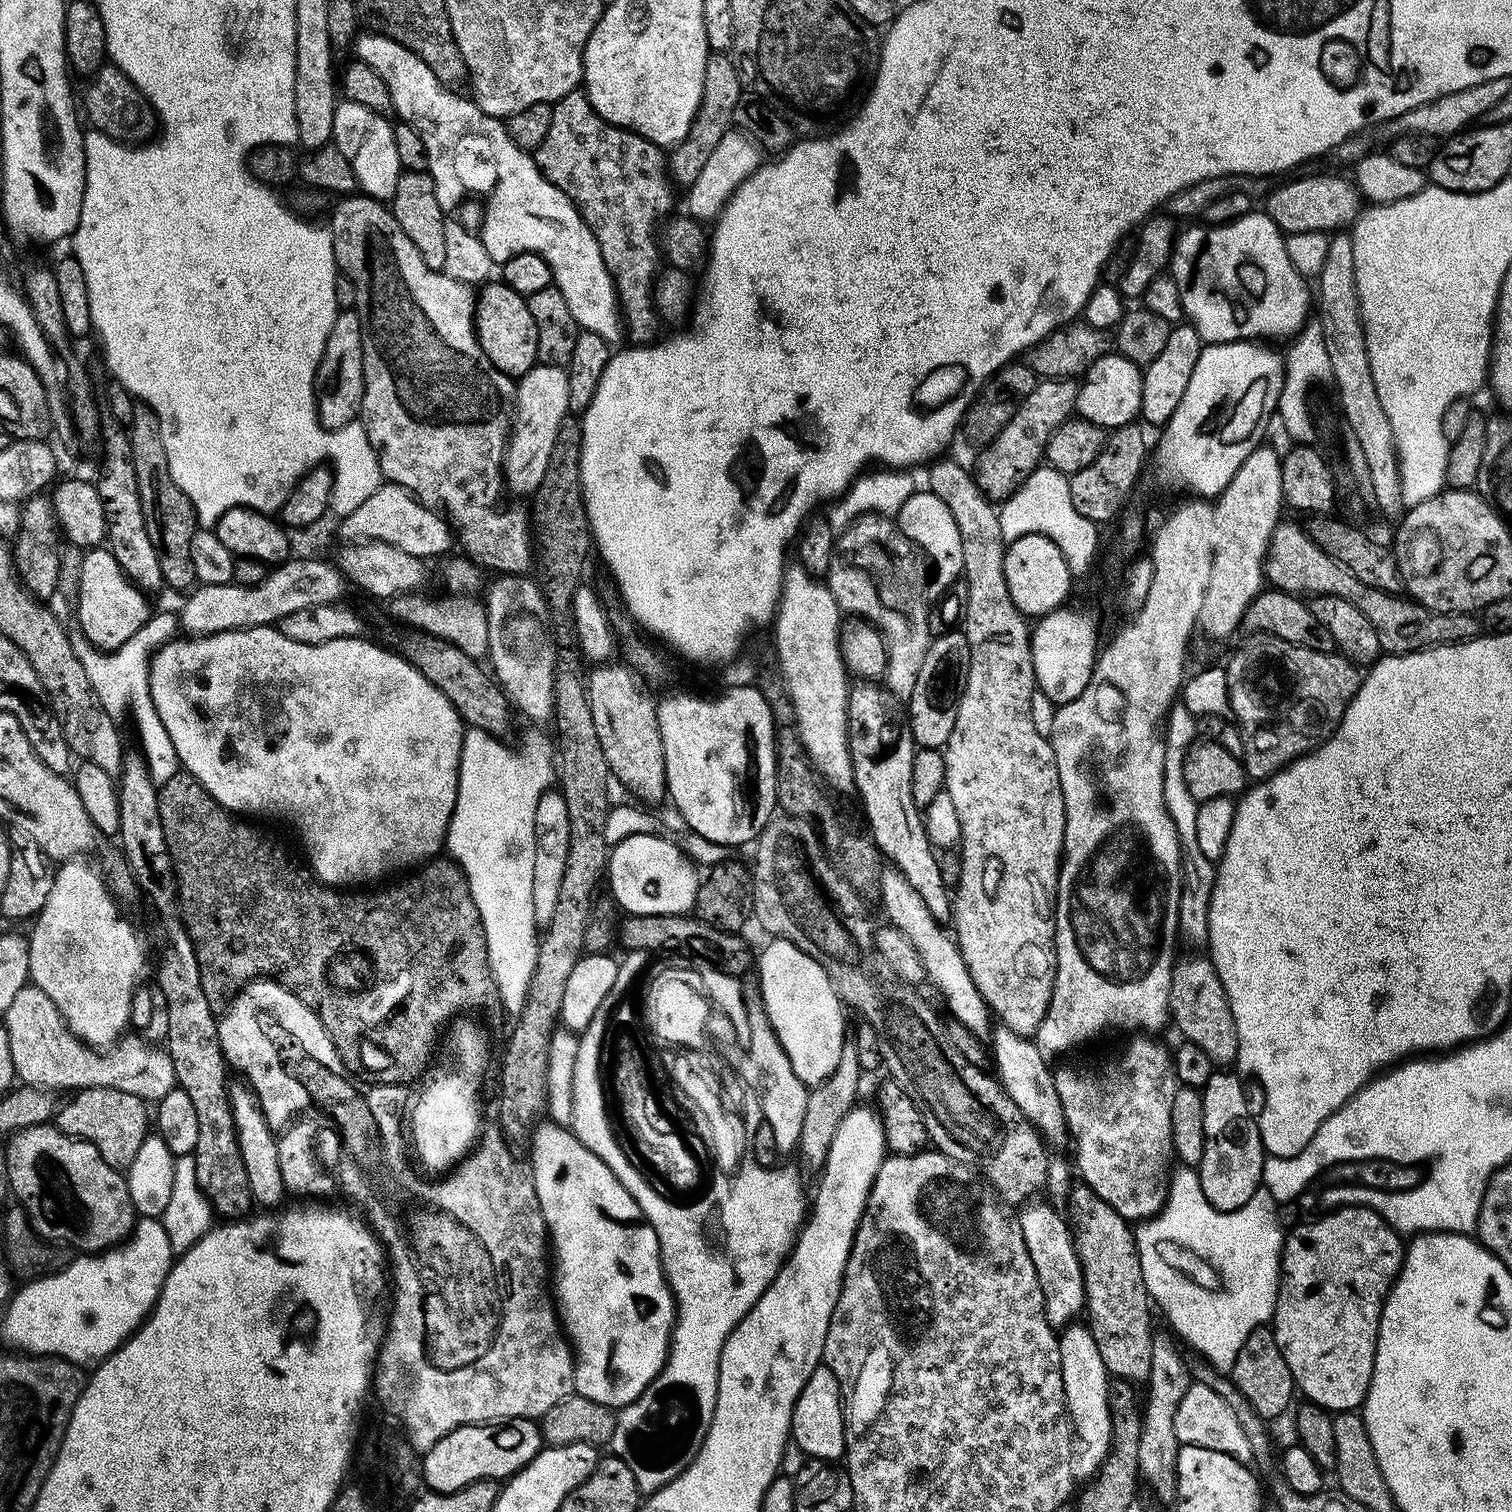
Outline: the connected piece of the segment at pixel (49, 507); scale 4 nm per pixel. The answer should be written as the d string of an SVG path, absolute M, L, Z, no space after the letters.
M39 494L23 501L19 509L20 526L15 533L12 557L16 563L16 574L25 588L41 602L51 601L60 584L60 544L62 533L56 520L54 506L47 495Z

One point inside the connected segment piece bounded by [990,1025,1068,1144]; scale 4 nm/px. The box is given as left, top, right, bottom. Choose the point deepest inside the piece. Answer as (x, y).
(1022, 1072)

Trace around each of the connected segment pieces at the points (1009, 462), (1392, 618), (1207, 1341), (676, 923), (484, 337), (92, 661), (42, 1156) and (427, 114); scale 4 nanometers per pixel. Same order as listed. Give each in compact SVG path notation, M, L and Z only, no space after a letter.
M1041 379L1034 386L1034 390L1030 390L1030 394L1026 394L1026 398L1018 406L1018 410L1014 410L1014 418L1010 418L1010 422L1006 422L1006 426L1002 426L1002 434L998 434L998 438L994 438L994 442L983 445L979 449L980 457L976 460L974 475L976 477L976 485L984 491L984 495L989 500L1003 502L1008 499L1020 487L1023 481L1042 464L1054 430L1058 430L1058 426L1062 426L1062 422L1066 422L1073 415L1077 398L1078 384L1075 379Z
M1287 520L1280 521L1271 536L1265 560L1265 579L1282 592L1337 596L1346 598L1346 602L1354 602L1354 606L1358 606L1358 610L1362 610L1376 627L1381 649L1388 654L1419 652L1422 646L1463 642L1482 632L1481 621L1475 615L1430 612L1411 598L1366 586L1345 564L1324 553L1300 524Z
M1176 1166L1170 1172L1164 1205L1155 1216L1135 1229L1142 1278L1151 1303L1164 1311L1167 1327L1194 1351L1201 1352L1204 1355L1201 1357L1217 1372L1231 1373L1234 1358L1238 1358L1238 1350L1242 1350L1242 1342L1246 1342L1255 1328L1267 1325L1276 1308L1276 1292L1280 1289L1280 1253L1285 1238L1285 1233L1280 1232L1276 1208L1277 1201L1267 1190L1261 1190L1240 1209L1220 1212L1202 1194L1199 1171L1192 1166Z
M646 914L645 916L623 917L625 920L618 924L618 940L625 944L628 952L676 952L679 948L689 948L696 952L697 957L707 958L713 966L722 969L726 974L737 978L743 977L748 963L753 963L754 952L748 949L748 944L743 940L740 932L723 932L710 927L706 922L697 920L695 915L681 914Z
M489 281L479 291L476 301L476 337L483 352L498 371L519 379L537 363L537 327L527 299L503 284Z
M160 612L157 616L155 613L139 633L130 637L128 643L123 644L121 648L97 650L83 638L75 641L76 653L86 670L86 678L90 678L106 711L113 714L124 712L127 708L132 711L132 720L136 723L136 736L140 739L139 751L148 764L150 778L158 786L170 782L181 763L174 750L174 742L170 742L170 734L166 734L166 726L162 726L162 718L158 718L154 710L148 685L148 666L153 649L161 642L167 641L175 633L172 631L177 631L177 628L178 620L173 613L171 616L168 612Z
M51 1123L39 1124L13 1132L3 1145L6 1154L8 1187L18 1204L28 1212L31 1226L37 1237L45 1241L57 1240L57 1245L69 1244L80 1254L99 1254L115 1249L132 1235L136 1227L138 1213L130 1198L128 1181L125 1173L119 1168L111 1168L98 1154L90 1142L67 1136Z
M368 34L357 35L354 41L355 55L372 67L386 82L388 97L392 99L391 111L397 112L408 124L416 127L420 140L424 143L424 152L428 155L426 171L431 176L436 193L438 206L442 206L445 214L460 204L460 199L467 192L492 192L484 204L484 221L478 227L478 235L483 248L490 253L493 265L502 266L510 258L523 252L536 252L552 267L552 283L559 288L570 306L570 314L574 314L574 322L583 331L598 334L609 344L621 336L624 328L619 311L618 293L615 284L606 270L606 262L602 262L602 250L598 250L598 242L586 226L586 222L572 205L572 199L558 186L554 186L540 173L535 159L529 153L522 151L508 137L507 127L497 117L486 114L476 105L475 99L461 94L459 91L447 88L438 78L434 78L434 70L418 58L406 46L394 42L388 36Z

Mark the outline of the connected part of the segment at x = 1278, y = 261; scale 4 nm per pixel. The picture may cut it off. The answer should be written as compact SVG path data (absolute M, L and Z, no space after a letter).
M1260 210L1247 212L1229 224L1199 226L1179 233L1172 247L1170 274L1182 294L1184 315L1208 344L1236 341L1274 342L1296 336L1310 320L1308 307L1314 300L1308 297L1309 281L1294 270L1290 254L1286 254L1286 236L1271 217Z

